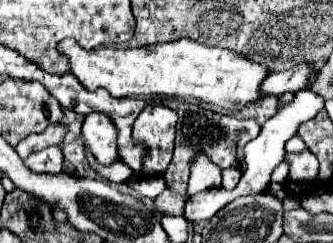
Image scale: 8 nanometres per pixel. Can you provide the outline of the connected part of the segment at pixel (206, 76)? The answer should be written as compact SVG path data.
M63 39L57 45L61 55L67 55L71 73L79 79L79 83L95 91L99 87L107 89L113 97L141 97L141 95L169 95L169 97L179 97L187 99L193 97L197 101L207 101L213 105L219 105L223 109L241 109L249 103L257 103L261 99L259 85L267 77L265 65L253 63L245 59L239 53L233 53L229 49L217 49L217 47L207 47L191 39L179 39L171 43L155 43L147 47L137 47L137 49L117 49L117 47L101 47L93 51L85 51L77 45L75 39Z

